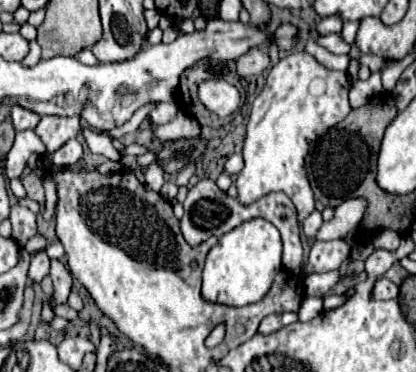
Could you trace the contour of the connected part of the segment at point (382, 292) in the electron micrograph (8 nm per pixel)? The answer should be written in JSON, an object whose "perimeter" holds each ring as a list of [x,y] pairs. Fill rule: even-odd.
{"perimeter":[[[382,277],[374,283],[372,297],[376,297],[376,299],[396,299],[398,297],[398,285],[394,285],[392,281]]]}

